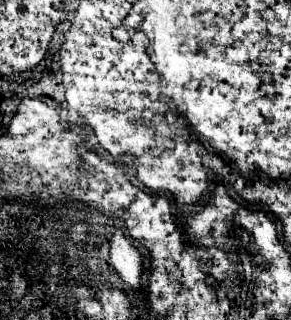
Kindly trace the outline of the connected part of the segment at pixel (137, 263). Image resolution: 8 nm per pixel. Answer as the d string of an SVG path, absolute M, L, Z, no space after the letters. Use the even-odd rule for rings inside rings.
M115 230L113 242L111 242L111 264L117 270L117 274L133 288L141 286L141 268L143 268L143 256L137 252L135 246L125 238L123 230Z

